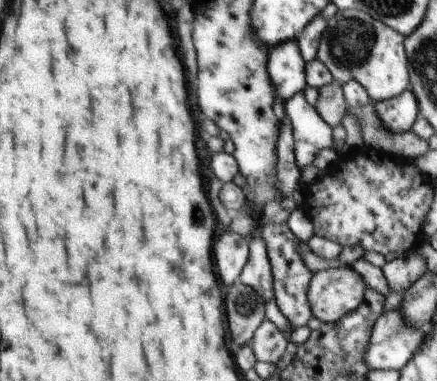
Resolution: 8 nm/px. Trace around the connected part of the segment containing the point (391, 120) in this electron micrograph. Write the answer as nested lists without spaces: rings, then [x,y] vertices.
[[[409,89],[383,101],[371,101],[371,105],[381,125],[392,134],[411,131],[411,125],[417,119],[416,97]]]

